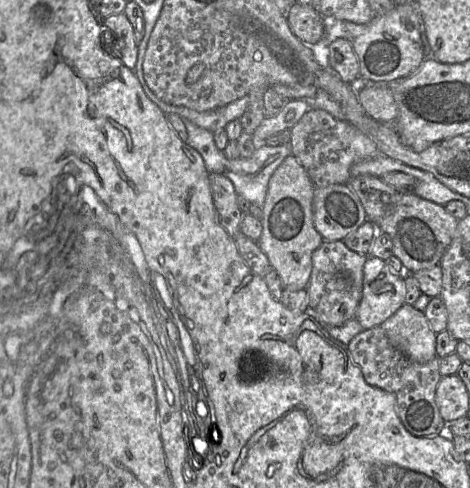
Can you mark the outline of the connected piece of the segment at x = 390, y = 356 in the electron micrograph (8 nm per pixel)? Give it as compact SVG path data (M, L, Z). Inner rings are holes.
M380 326L357 334L347 348L369 385L394 394L396 413L411 435L428 437L446 433L447 424L441 417L435 401L436 390L442 378L438 356L426 363L411 360L391 344Z

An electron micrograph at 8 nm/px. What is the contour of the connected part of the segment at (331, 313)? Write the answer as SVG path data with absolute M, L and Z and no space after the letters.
M342 240L324 241L312 254L312 272L307 286L308 313L323 326L341 326L354 319L363 290L363 268L367 256L350 250Z

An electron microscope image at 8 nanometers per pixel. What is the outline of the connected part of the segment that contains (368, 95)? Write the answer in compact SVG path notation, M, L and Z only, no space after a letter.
M386 86L356 87L358 99L371 118L383 123L395 123L398 107L391 90Z

